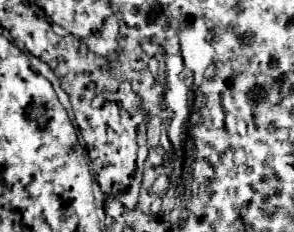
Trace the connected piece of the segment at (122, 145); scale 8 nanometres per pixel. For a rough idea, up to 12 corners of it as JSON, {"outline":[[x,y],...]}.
{"outline":[[117,102],[75,113],[97,184],[127,192],[137,130]]}

